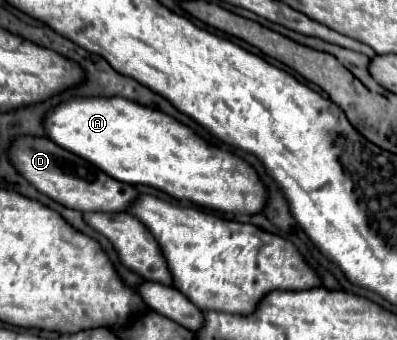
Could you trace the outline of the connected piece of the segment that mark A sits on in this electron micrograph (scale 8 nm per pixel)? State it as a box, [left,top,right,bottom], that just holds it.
[46,97,268,215]

